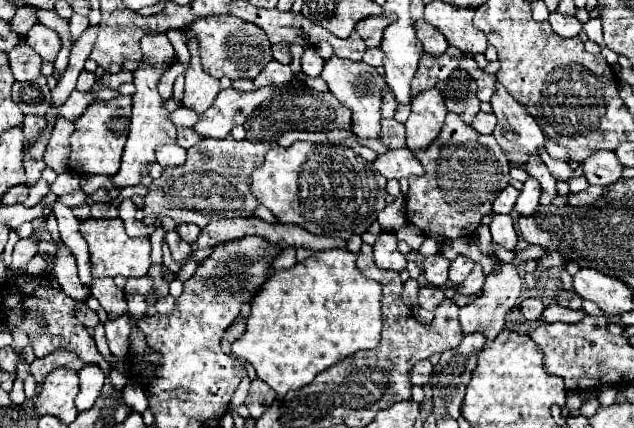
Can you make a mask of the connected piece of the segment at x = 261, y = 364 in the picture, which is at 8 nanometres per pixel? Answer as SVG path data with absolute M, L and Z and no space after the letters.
M340 248L314 252L302 264L270 274L270 280L262 284L262 292L250 302L252 312L246 332L232 344L232 354L246 358L254 366L258 380L266 382L278 394L278 400L282 400L288 390L300 390L310 384L316 374L338 364L346 356L378 346L382 330L380 296L382 286L358 272L356 254Z

